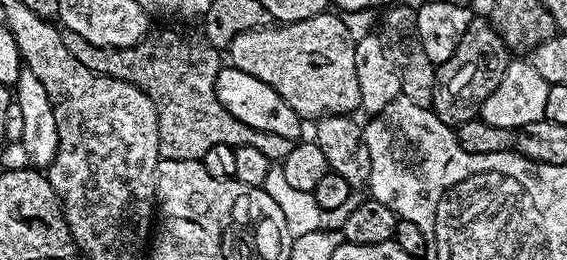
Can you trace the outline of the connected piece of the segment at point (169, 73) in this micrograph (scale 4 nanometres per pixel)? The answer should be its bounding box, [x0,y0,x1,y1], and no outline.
[61,29,294,163]

